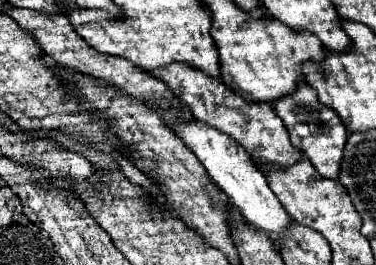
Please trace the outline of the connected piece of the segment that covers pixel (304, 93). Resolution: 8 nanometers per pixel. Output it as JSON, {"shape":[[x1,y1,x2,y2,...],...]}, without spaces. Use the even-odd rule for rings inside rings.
{"shape":[[302,83,302,87,298,87,298,91,294,91,294,95,290,95,290,99,282,99,282,103,278,103,278,107,274,107,274,111,280,119,284,119,286,127,290,131,292,145,298,147,310,159,310,163,316,167,316,171,326,179,338,179,340,161,342,161,342,153,344,153,344,145,346,145,348,135,346,135,346,129,342,127,342,121,338,121,338,117,328,107,322,107,322,103,318,103,314,89,308,83],[296,123,308,123,310,137,300,139,294,133,294,129,290,129]]}

